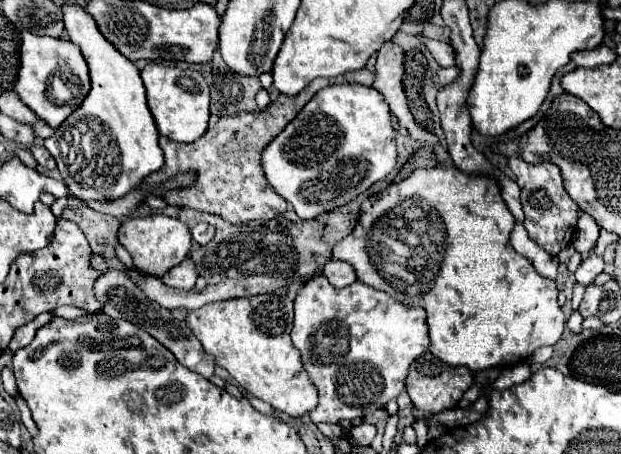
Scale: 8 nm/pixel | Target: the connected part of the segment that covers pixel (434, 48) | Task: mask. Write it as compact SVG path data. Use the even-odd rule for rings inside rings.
M444 27L444 34L448 39L447 43L419 36L420 40L425 44L441 67L449 67L455 64L455 53L449 43L450 33L450 29L448 27Z

